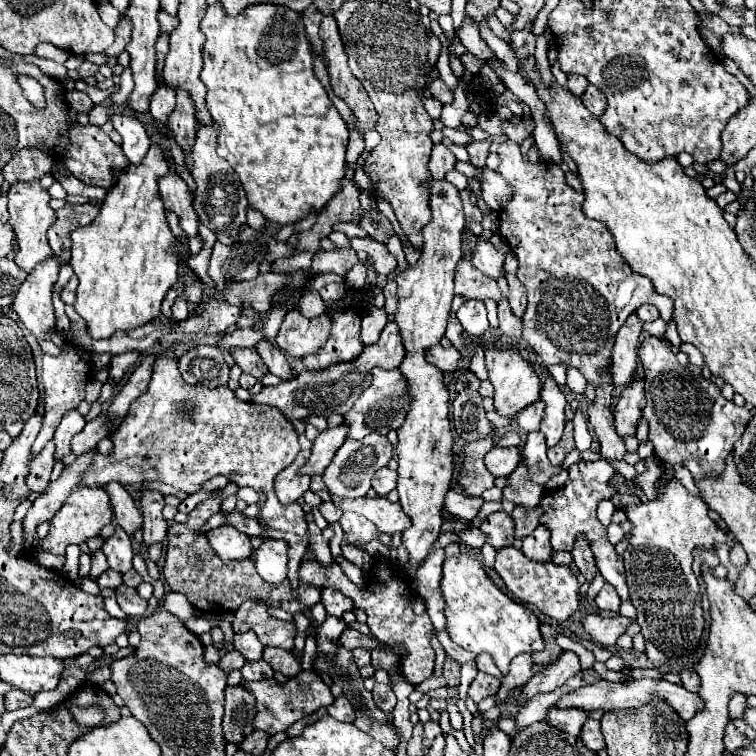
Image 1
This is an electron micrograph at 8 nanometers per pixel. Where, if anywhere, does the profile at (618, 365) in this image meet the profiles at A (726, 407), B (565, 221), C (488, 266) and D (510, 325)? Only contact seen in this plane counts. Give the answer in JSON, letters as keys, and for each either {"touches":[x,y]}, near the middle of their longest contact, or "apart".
{"A":{"touches":[637,353]},"B":{"touches":[615,337]},"C":"apart","D":"apart"}

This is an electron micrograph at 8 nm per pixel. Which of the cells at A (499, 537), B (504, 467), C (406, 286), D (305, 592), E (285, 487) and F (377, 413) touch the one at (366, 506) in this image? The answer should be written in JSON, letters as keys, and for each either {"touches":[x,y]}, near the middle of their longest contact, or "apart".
{"A":"apart","B":"apart","C":{"touches":[407,516]},"D":"apart","E":"apart","F":"apart"}

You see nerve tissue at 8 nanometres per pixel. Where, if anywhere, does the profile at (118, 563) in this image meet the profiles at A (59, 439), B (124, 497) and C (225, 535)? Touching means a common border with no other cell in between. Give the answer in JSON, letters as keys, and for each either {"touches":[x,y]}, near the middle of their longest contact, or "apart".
{"A":"apart","B":{"touches":[123,529]},"C":"apart"}

